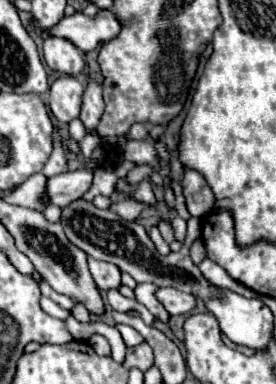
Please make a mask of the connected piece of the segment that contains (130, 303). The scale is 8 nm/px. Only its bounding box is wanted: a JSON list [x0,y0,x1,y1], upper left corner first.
[106,290,154,324]

